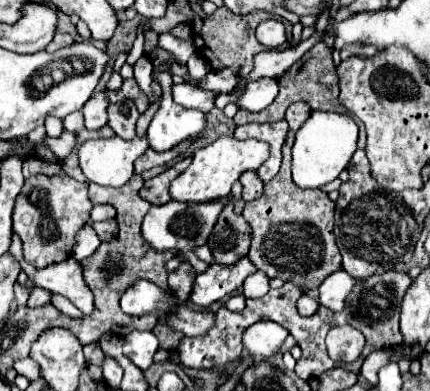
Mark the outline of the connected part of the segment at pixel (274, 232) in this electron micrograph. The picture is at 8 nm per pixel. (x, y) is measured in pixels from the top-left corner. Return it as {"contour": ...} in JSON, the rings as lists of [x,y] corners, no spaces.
{"contour":[[[294,102],[288,110],[286,110],[286,122],[290,124],[290,132],[286,138],[286,144],[282,148],[284,160],[282,160],[282,168],[280,172],[264,186],[264,194],[258,200],[246,202],[242,216],[246,218],[246,222],[252,226],[252,246],[248,252],[248,258],[254,262],[254,266],[258,270],[262,270],[268,278],[282,278],[286,282],[296,284],[298,288],[302,288],[304,292],[316,290],[322,282],[322,278],[326,278],[328,274],[336,272],[342,268],[342,256],[340,250],[336,246],[336,238],[334,238],[334,208],[336,204],[328,198],[328,194],[324,190],[304,190],[298,188],[292,182],[290,176],[290,166],[292,166],[292,144],[294,144],[294,134],[298,132],[298,128],[308,120],[310,116],[310,106],[306,102]]]}

